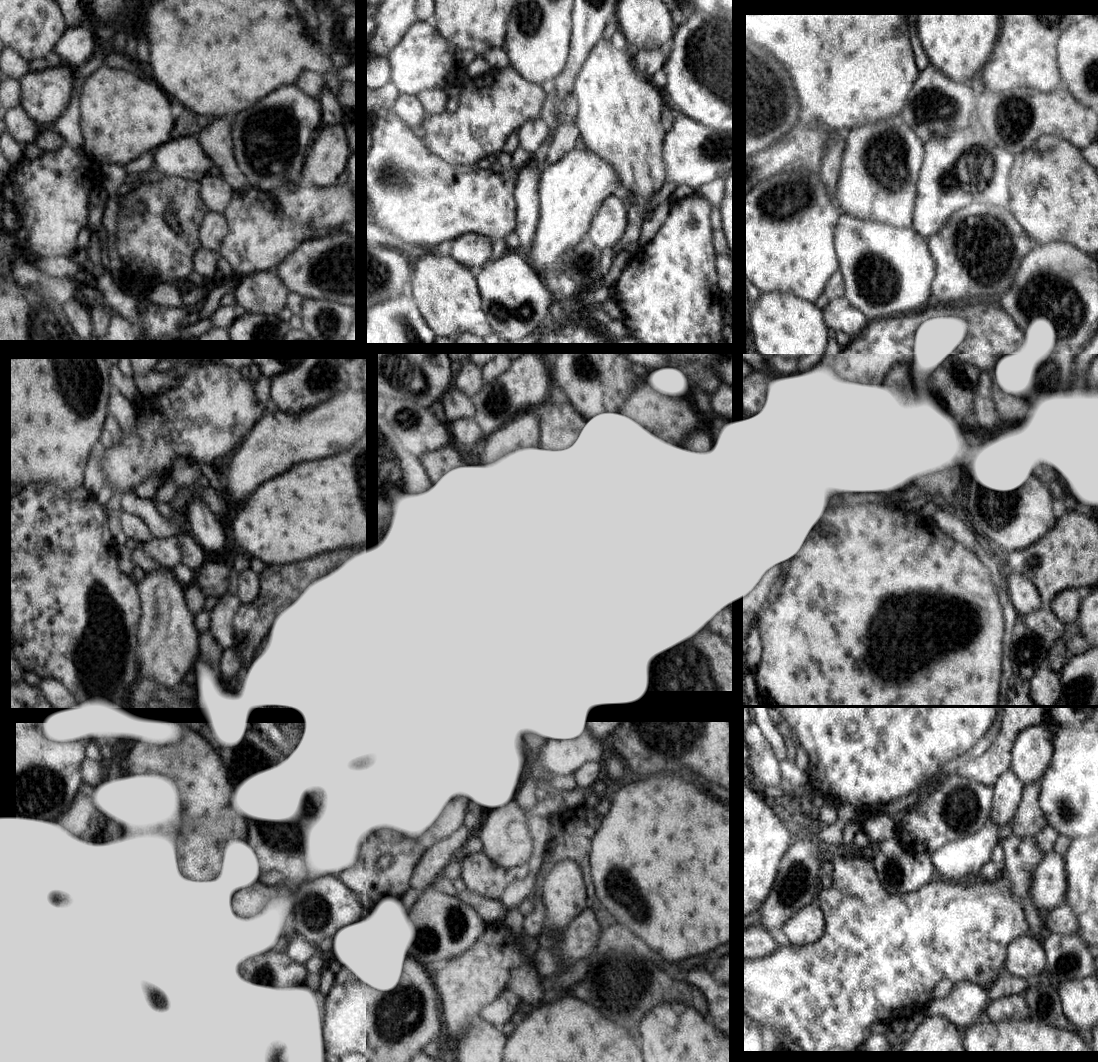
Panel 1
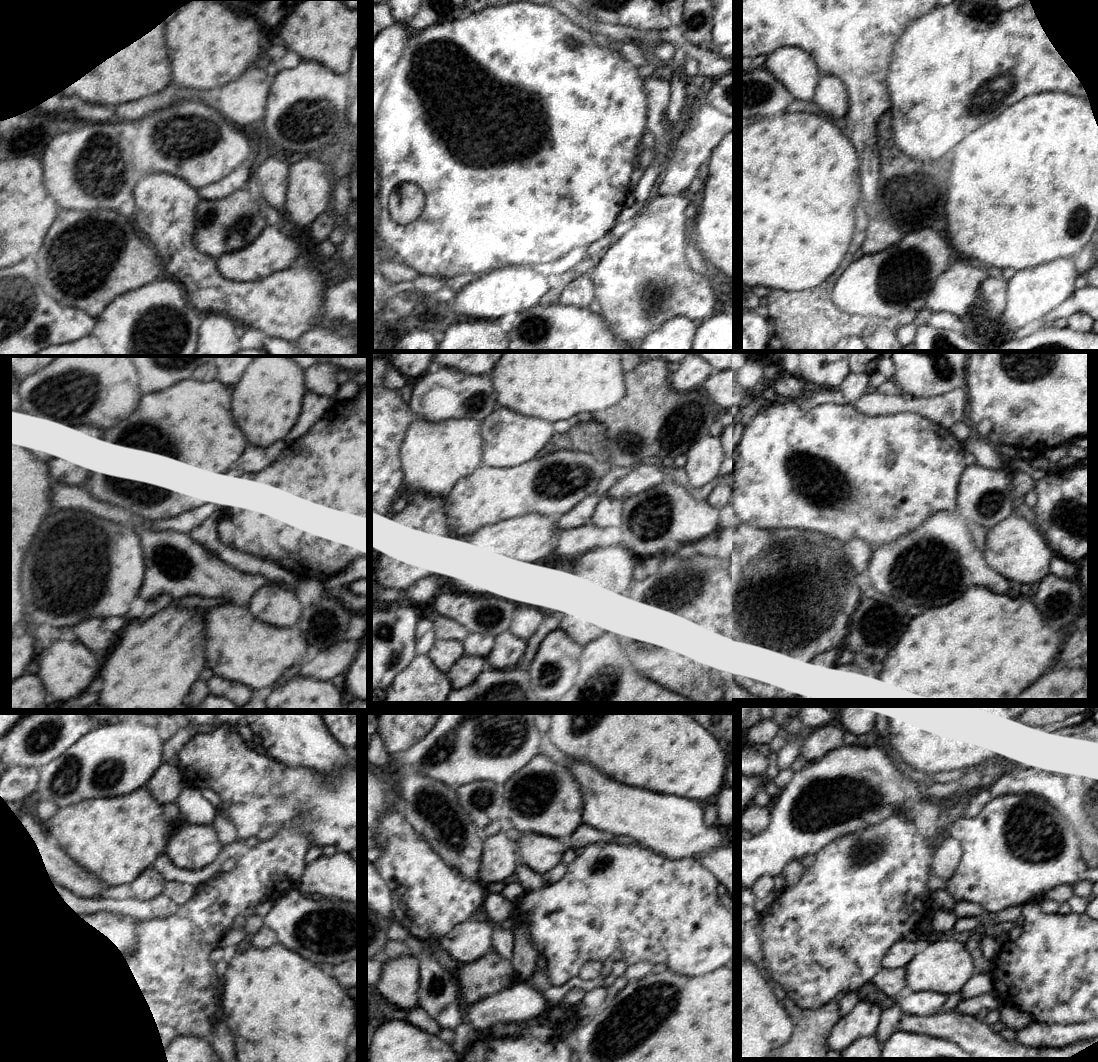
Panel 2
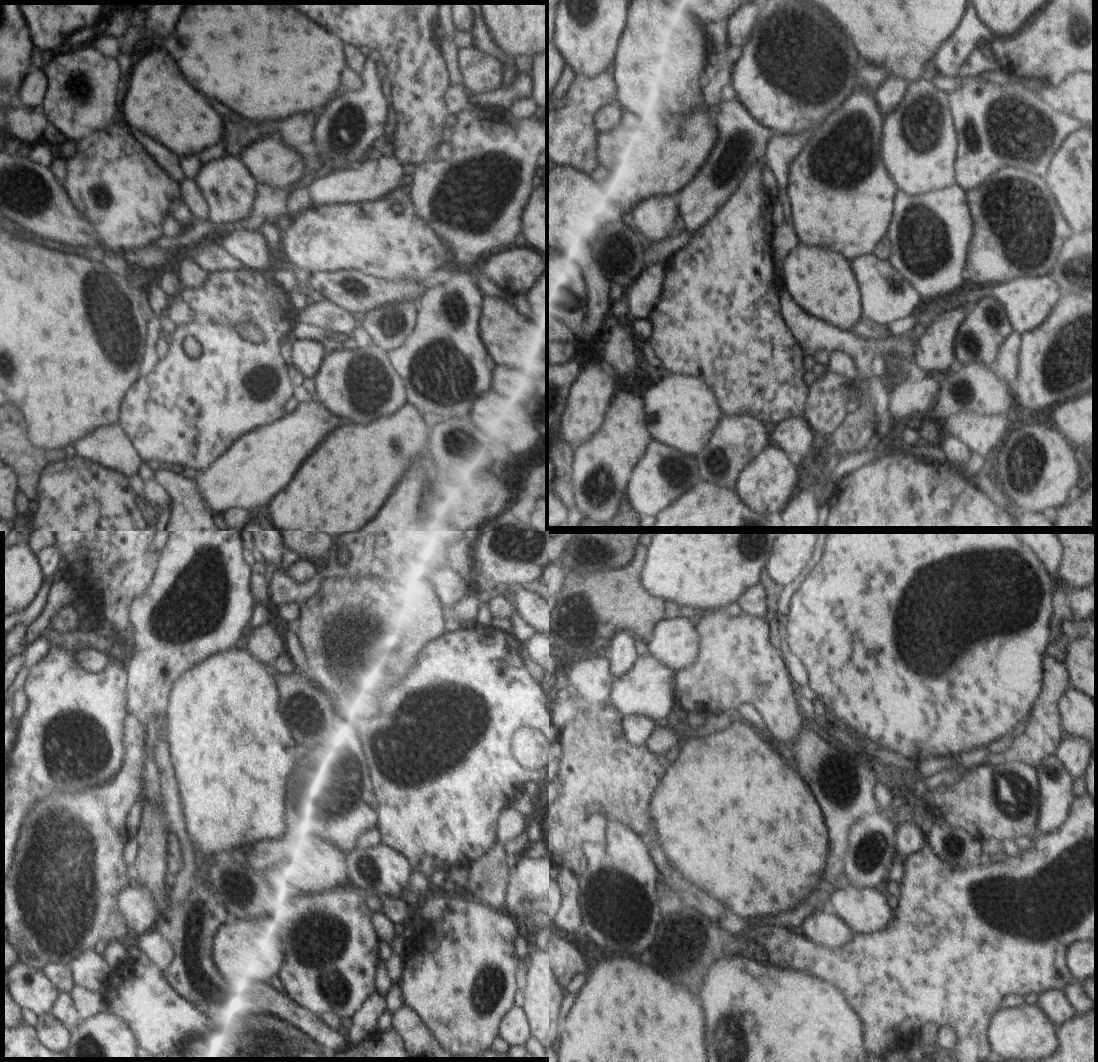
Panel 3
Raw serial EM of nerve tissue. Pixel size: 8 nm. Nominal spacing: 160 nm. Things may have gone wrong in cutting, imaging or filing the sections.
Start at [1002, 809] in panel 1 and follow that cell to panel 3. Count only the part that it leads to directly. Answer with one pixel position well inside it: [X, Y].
[1075, 753]

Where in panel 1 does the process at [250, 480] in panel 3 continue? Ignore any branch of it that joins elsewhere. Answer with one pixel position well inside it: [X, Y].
[280, 440]

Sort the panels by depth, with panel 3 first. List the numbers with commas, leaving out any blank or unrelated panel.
3, 2, 1

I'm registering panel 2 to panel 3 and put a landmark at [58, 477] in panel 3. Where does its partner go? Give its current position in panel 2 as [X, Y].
[804, 990]

